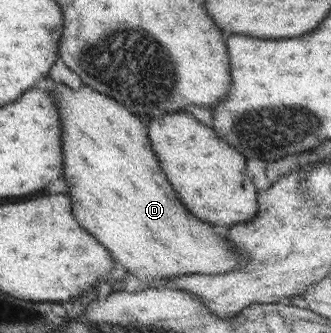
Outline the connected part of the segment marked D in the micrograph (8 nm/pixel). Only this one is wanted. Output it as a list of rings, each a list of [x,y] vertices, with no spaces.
[[[58,85],[50,91],[50,95],[62,121],[64,179],[70,185],[67,193],[72,201],[72,213],[78,223],[108,250],[122,276],[137,277],[150,287],[160,287],[165,279],[176,276],[220,274],[246,264],[244,255],[226,247],[226,241],[216,235],[208,223],[190,215],[180,203],[160,169],[159,159],[148,139],[146,125],[136,115],[132,115],[124,105],[116,103],[108,95],[88,89],[86,85],[82,85],[80,91]]]

